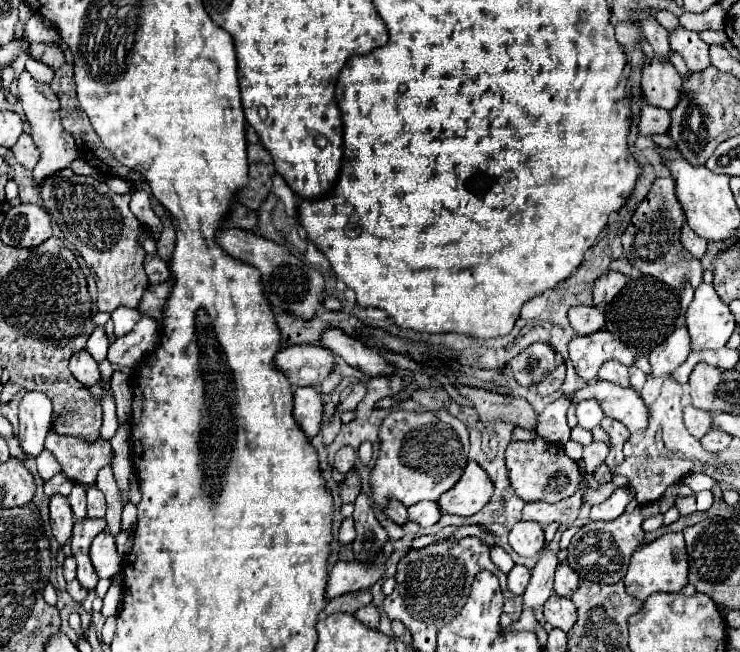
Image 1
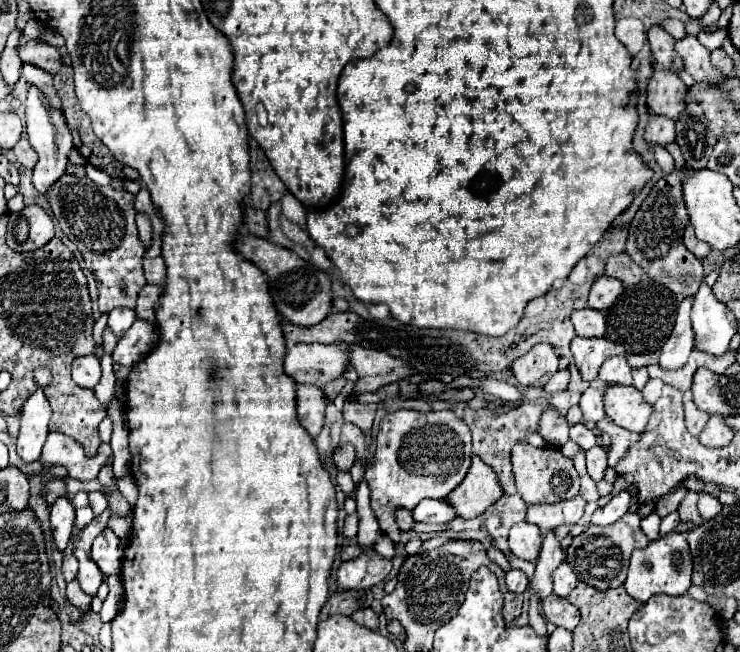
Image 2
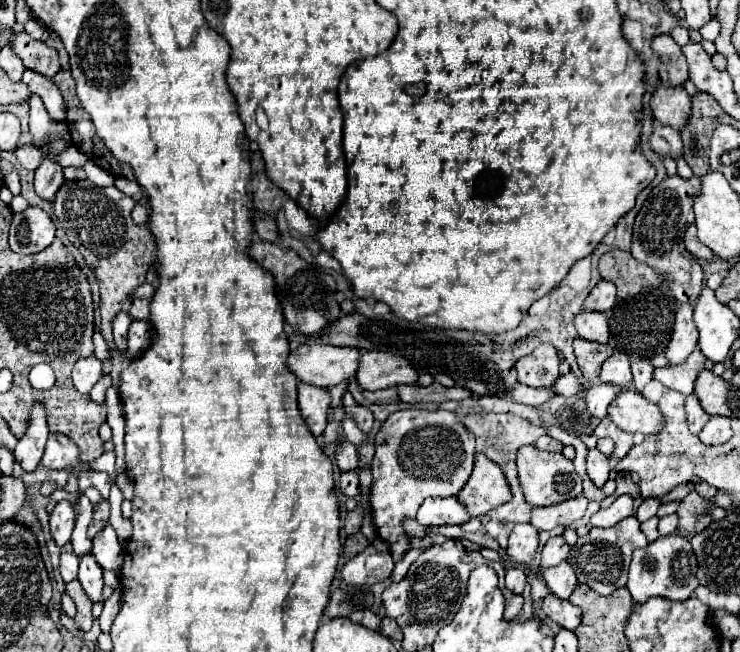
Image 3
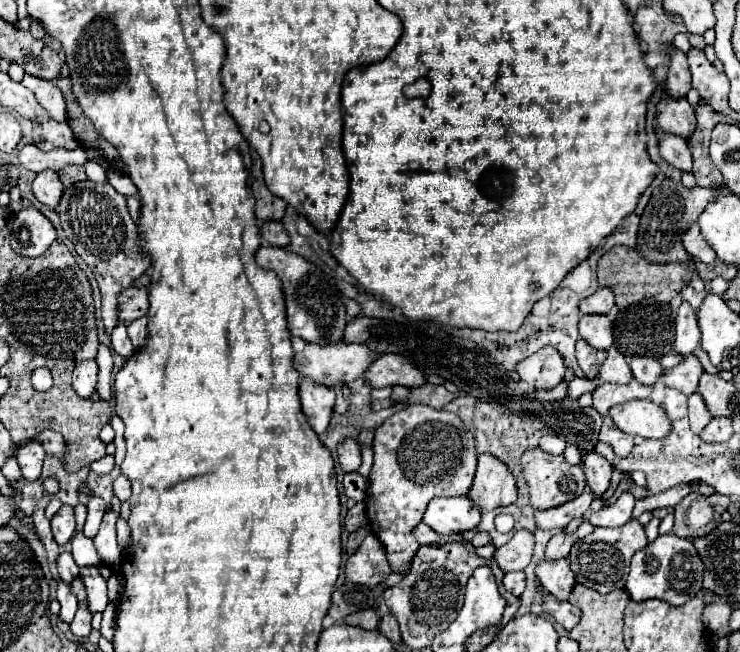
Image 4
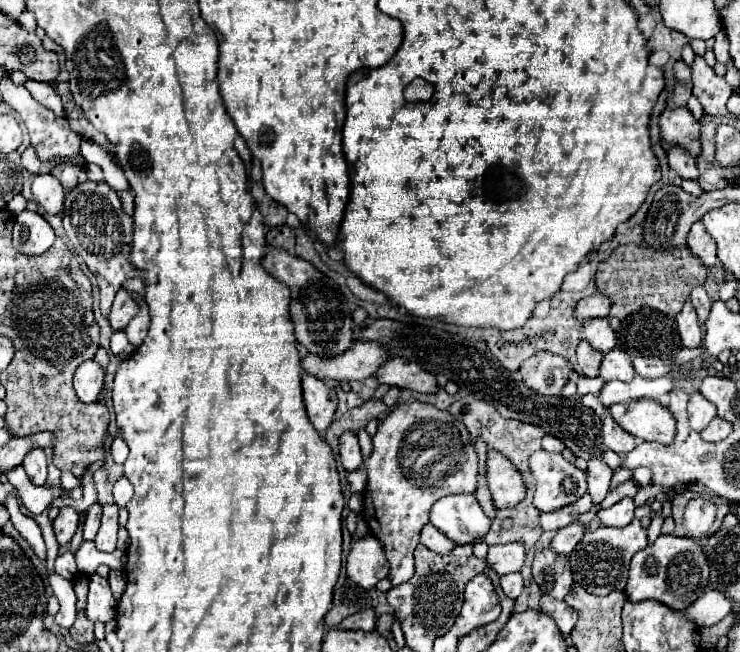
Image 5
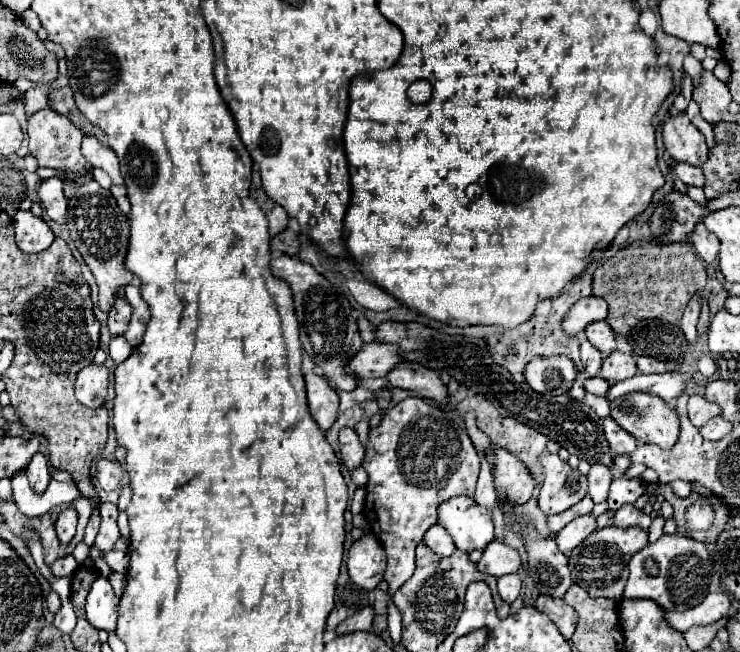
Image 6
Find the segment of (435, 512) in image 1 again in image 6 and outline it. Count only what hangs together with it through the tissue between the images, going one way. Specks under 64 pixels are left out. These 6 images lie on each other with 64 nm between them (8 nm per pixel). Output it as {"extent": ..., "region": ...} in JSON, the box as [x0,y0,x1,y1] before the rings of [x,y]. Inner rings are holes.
{"extent":[438,496,494,552],"region":[[[456,496],[438,508],[438,524],[454,538],[464,552],[484,550],[494,540],[492,512],[468,496]]]}

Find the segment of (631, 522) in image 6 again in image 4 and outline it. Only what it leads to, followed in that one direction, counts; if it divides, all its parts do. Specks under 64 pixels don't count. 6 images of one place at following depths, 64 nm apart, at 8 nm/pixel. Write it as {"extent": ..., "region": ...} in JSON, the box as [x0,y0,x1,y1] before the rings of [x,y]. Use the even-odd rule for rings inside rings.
{"extent":[590,492,634,526],"region":[[[624,492],[614,504],[600,508],[598,512],[590,514],[590,522],[594,526],[622,526],[632,518],[634,508],[634,496],[630,492]]]}

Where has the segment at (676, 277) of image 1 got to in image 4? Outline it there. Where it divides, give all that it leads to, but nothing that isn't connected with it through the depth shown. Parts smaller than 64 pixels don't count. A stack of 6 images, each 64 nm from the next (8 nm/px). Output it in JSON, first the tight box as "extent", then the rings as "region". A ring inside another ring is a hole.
{"extent":[638,178,714,312],"region":[[[666,178],[654,192],[652,198],[642,214],[640,220],[640,232],[638,232],[638,250],[644,258],[652,262],[684,262],[690,268],[694,262],[690,260],[688,252],[682,246],[684,232],[700,218],[700,212],[706,208],[708,202],[714,202],[714,192],[710,188],[684,188],[680,182],[674,182]],[[692,268],[692,270],[694,270],[692,284],[688,284],[688,286],[680,292],[680,296],[682,296],[682,300],[690,302],[690,306],[698,312],[698,310],[700,310],[700,304],[702,304],[702,300],[704,300],[704,296],[706,296],[706,290],[704,290],[704,282],[702,282],[700,276],[696,274],[696,268]]]}

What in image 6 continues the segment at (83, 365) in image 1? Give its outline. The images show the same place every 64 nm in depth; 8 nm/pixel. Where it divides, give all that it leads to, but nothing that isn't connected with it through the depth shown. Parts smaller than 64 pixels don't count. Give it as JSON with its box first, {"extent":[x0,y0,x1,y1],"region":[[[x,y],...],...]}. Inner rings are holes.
{"extent":[76,364,108,408],"region":[[[88,364],[76,376],[76,398],[88,408],[100,408],[106,402],[108,394],[108,368]]]}

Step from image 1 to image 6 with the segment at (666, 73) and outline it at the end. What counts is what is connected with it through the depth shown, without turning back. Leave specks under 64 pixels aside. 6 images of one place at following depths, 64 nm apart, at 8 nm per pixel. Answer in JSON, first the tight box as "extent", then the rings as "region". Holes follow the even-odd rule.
{"extent":[664,114,708,166],"region":[[[686,114],[670,116],[664,124],[664,146],[674,162],[688,162],[692,166],[704,164],[708,146],[702,132],[688,120]]]}

